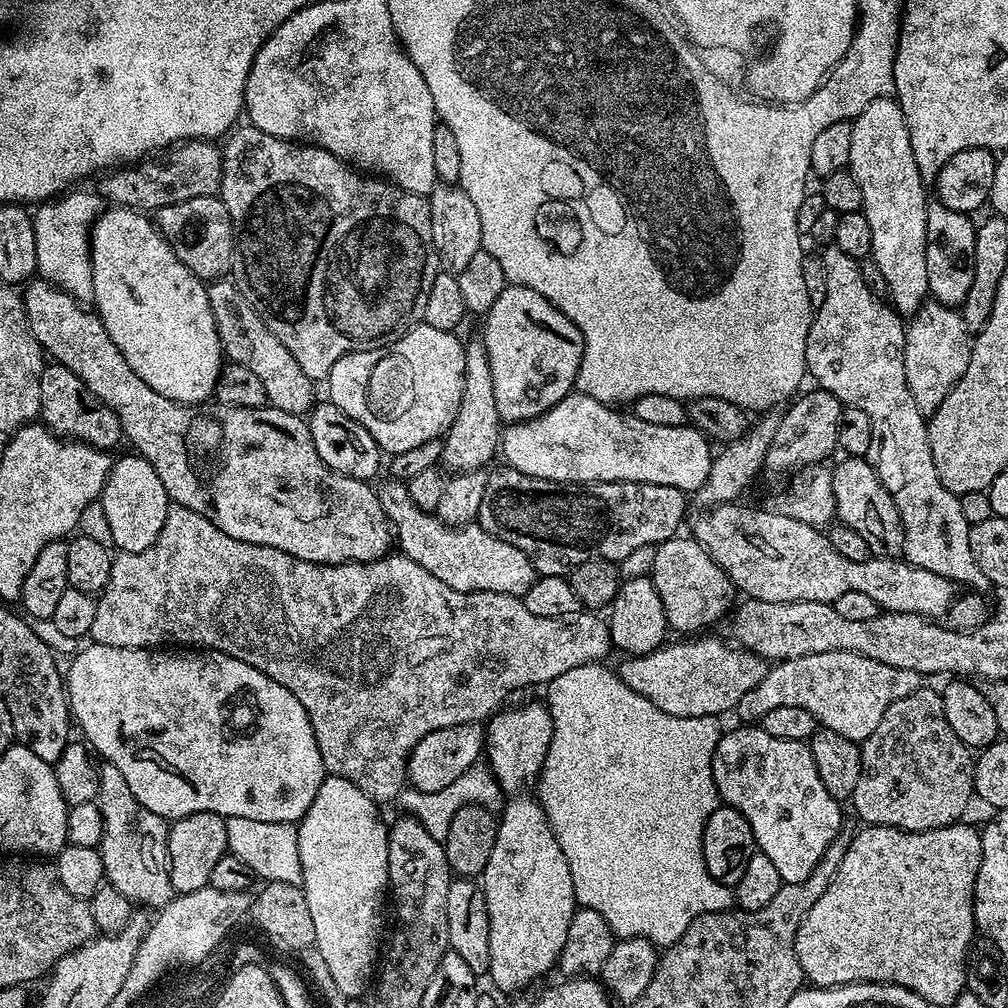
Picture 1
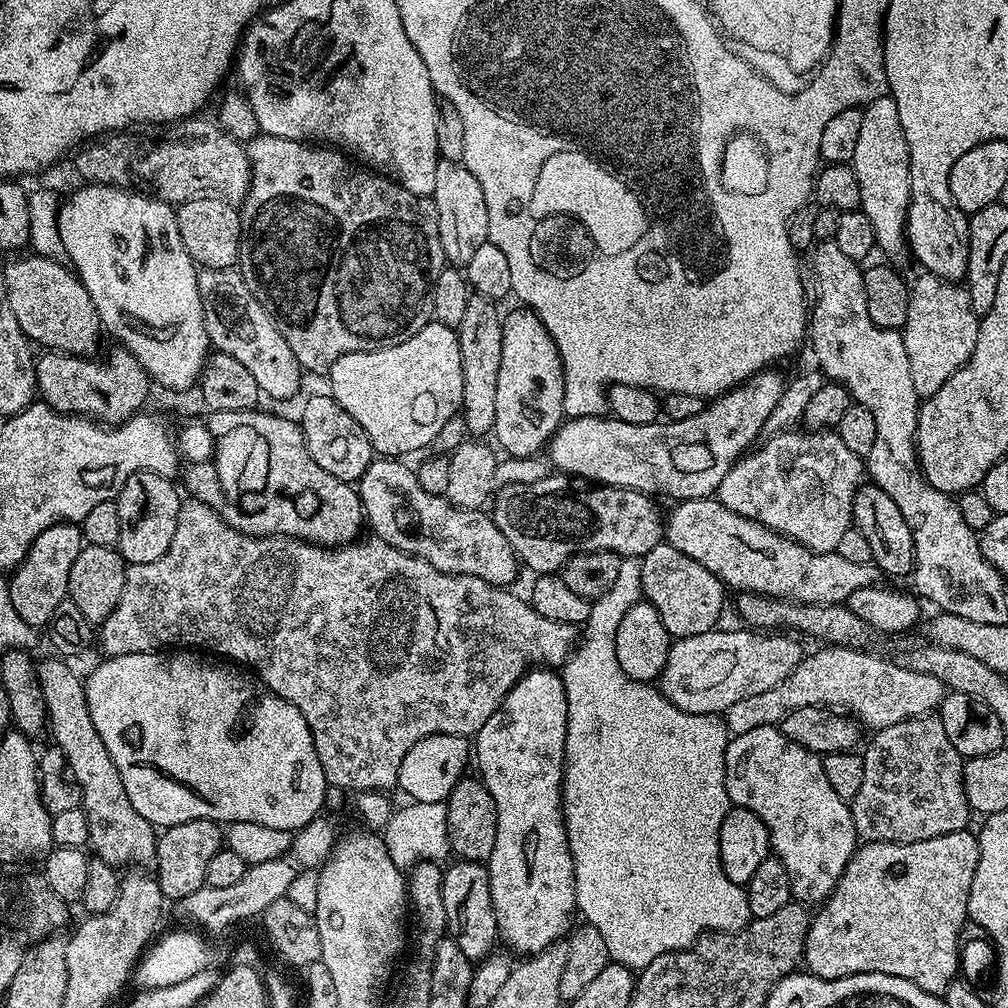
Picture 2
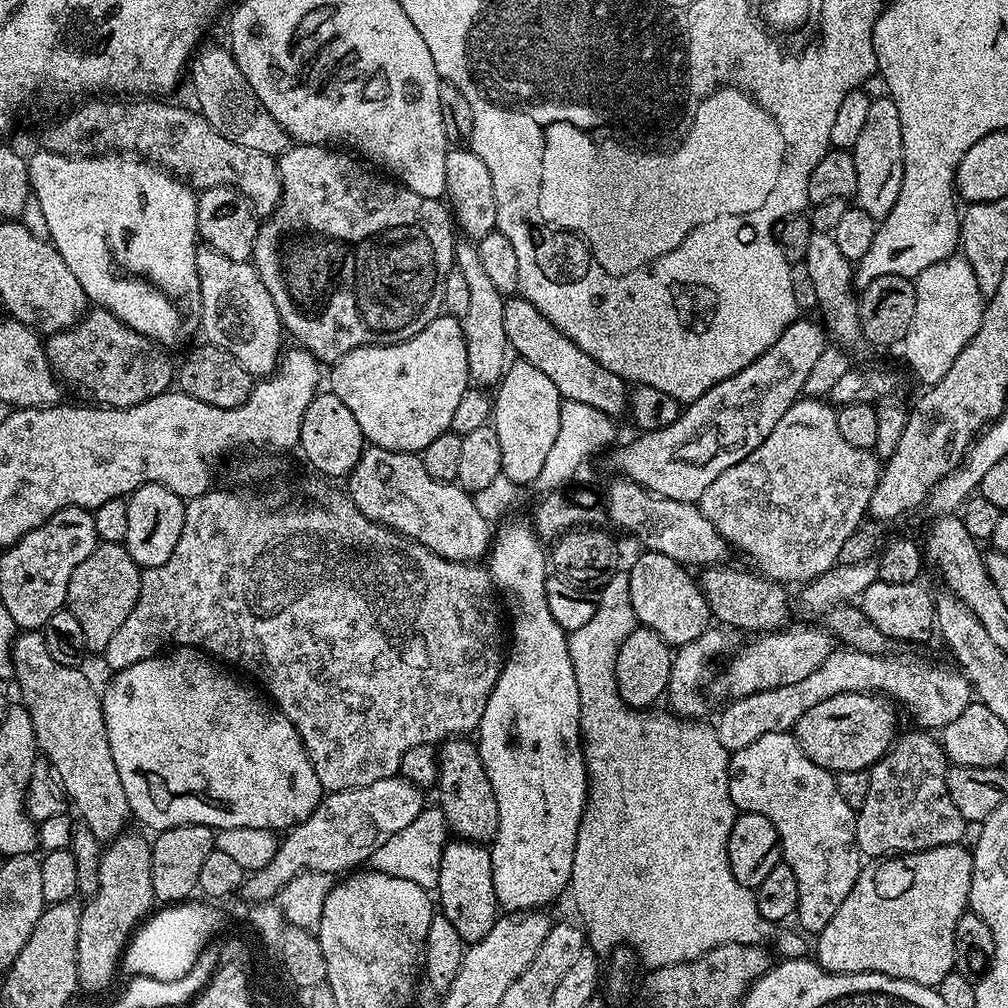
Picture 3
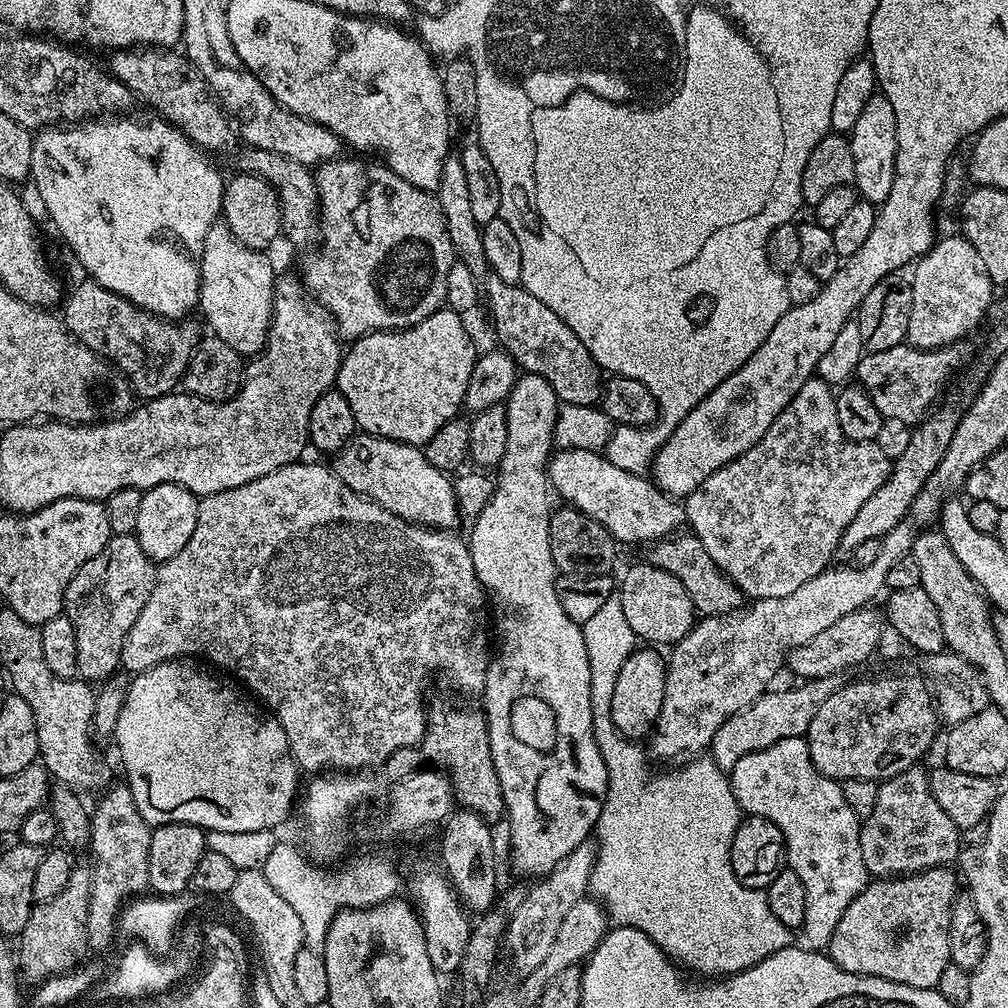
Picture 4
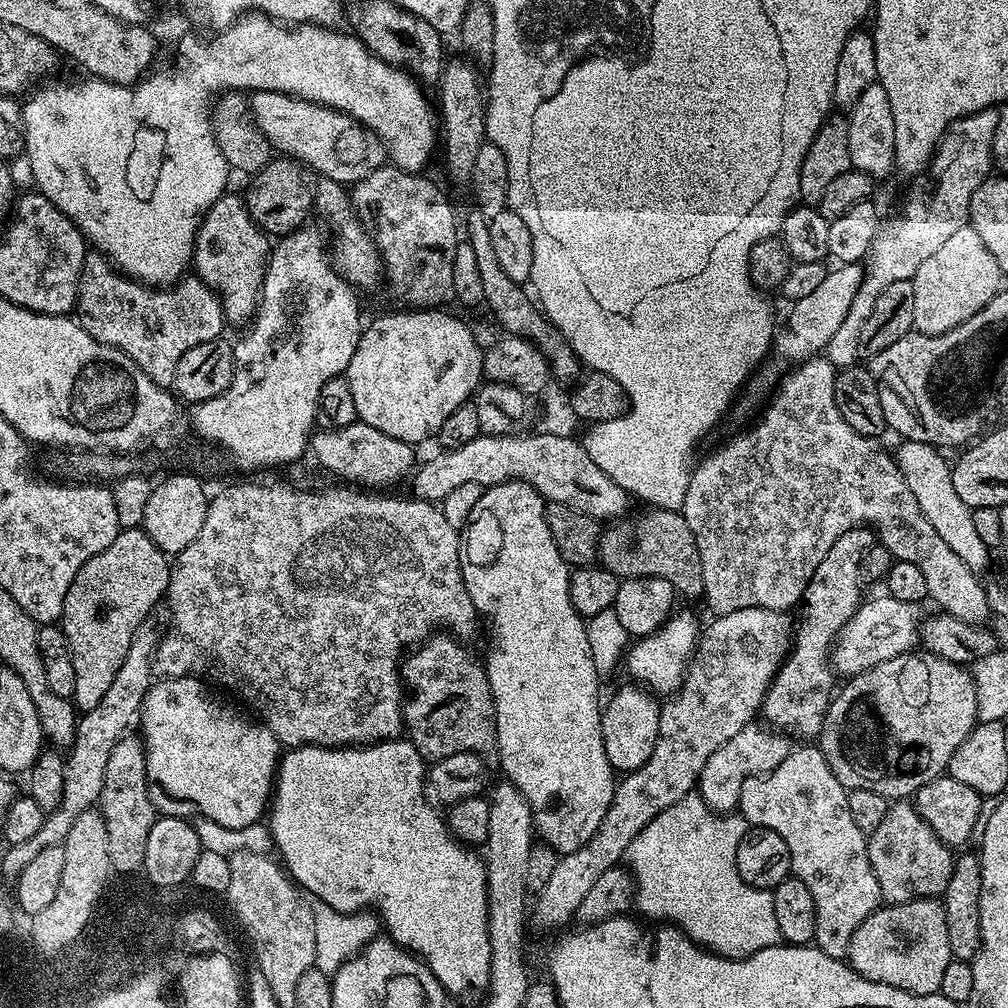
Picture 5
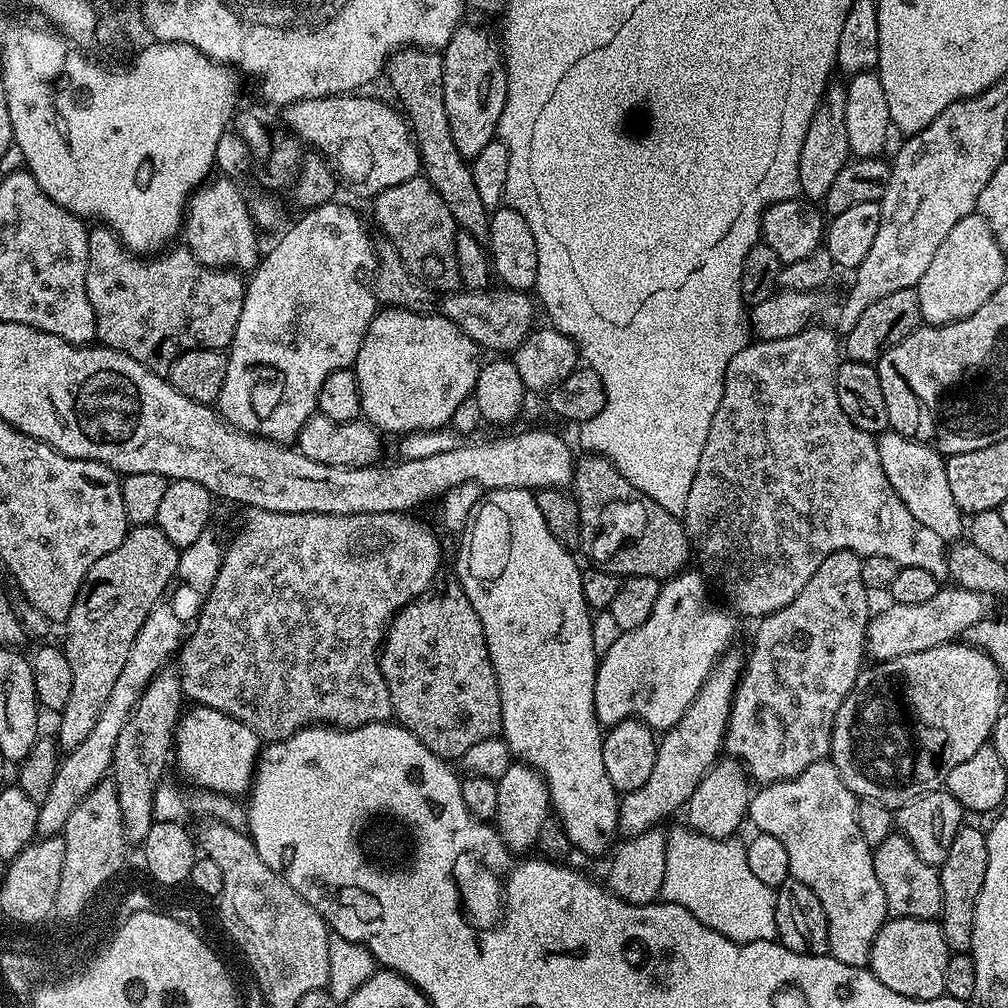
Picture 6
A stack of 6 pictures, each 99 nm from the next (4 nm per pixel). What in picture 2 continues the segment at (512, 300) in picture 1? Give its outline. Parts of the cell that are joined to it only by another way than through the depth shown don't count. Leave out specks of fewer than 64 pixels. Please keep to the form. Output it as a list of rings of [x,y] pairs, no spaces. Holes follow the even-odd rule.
[[[516,306],[512,313],[503,317],[502,366],[498,369],[498,399],[494,410],[495,443],[505,448],[512,458],[532,458],[536,452],[551,441],[552,435],[565,419],[564,414],[564,370],[560,363],[560,352],[554,338],[542,326],[532,311]]]

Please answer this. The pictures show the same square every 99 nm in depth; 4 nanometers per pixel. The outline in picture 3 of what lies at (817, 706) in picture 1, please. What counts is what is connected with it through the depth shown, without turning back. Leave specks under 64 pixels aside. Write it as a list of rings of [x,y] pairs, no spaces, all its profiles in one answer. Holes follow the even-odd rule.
[[[833,650],[830,658],[826,658],[826,662],[822,662],[814,674],[802,678],[802,682],[778,686],[774,690],[762,690],[749,696],[737,696],[725,703],[728,705],[725,706],[720,721],[715,721],[714,724],[718,738],[722,746],[733,753],[742,750],[742,746],[750,746],[750,742],[754,742],[754,738],[762,738],[762,734],[792,732],[798,718],[802,718],[810,706],[818,706],[818,702],[826,702],[826,698],[834,698],[834,694],[843,692],[886,696],[903,711],[905,708],[924,730],[943,730],[947,724],[954,722],[954,718],[958,718],[958,714],[962,714],[962,710],[966,710],[968,704],[973,703],[974,689],[963,672],[951,672],[928,660],[896,655],[871,656],[851,650]]]

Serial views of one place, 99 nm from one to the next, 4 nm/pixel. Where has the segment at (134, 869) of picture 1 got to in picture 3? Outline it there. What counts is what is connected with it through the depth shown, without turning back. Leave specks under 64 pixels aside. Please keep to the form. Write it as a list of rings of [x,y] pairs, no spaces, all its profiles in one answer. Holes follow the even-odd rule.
[[[24,630],[12,642],[12,675],[14,684],[20,687],[19,703],[34,722],[34,734],[39,751],[52,763],[52,770],[64,788],[64,795],[76,803],[75,815],[81,816],[83,827],[89,828],[101,842],[112,840],[129,827],[132,816],[130,802],[126,802],[126,790],[122,778],[118,778],[118,766],[114,766],[114,754],[110,754],[110,742],[106,738],[104,702],[101,693],[88,681],[83,667],[71,668],[54,658],[50,640],[43,631]]]

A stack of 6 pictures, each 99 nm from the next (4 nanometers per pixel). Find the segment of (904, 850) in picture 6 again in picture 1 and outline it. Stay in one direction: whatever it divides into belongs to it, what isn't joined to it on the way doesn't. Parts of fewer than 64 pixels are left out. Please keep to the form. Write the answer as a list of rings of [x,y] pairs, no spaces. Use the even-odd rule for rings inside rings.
[[[921,686],[914,694],[898,698],[882,714],[882,722],[874,729],[870,738],[862,741],[861,774],[850,799],[850,806],[864,819],[865,825],[890,826],[907,832],[934,830],[942,826],[963,821],[968,803],[974,800],[972,774],[974,752],[968,748],[946,722],[944,697],[928,686]]]

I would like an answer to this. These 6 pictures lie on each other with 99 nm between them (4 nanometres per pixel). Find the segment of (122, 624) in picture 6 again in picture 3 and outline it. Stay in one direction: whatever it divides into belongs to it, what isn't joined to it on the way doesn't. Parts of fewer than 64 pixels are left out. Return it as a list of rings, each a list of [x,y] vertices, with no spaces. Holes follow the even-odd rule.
[[[97,543],[96,548],[86,558],[86,562],[78,565],[78,570],[70,574],[68,587],[67,609],[78,618],[82,625],[85,645],[92,648],[96,654],[103,653],[106,642],[114,638],[118,626],[130,618],[130,610],[138,602],[140,593],[140,565],[130,558],[127,548],[123,544]]]

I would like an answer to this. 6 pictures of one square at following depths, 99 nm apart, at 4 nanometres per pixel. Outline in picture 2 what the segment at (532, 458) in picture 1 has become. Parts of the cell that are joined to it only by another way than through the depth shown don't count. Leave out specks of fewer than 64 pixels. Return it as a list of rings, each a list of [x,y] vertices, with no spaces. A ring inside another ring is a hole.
[[[776,370],[755,372],[744,383],[737,384],[730,391],[717,395],[694,418],[685,420],[631,425],[628,422],[604,416],[568,418],[552,435],[546,448],[546,456],[553,469],[572,478],[585,476],[588,482],[595,482],[600,486],[633,488],[635,492],[646,492],[653,498],[669,496],[672,502],[703,500],[711,497],[719,489],[722,478],[726,478],[732,465],[757,443],[756,435],[764,432],[766,418],[770,418],[770,410],[778,406],[785,383],[785,377],[780,377]]]

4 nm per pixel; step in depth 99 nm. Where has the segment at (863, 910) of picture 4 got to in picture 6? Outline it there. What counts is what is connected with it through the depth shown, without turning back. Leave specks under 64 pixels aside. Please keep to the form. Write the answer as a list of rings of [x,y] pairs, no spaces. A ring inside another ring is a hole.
[[[898,916],[885,920],[872,943],[868,968],[894,994],[929,1000],[944,995],[948,943],[936,920],[919,920]]]

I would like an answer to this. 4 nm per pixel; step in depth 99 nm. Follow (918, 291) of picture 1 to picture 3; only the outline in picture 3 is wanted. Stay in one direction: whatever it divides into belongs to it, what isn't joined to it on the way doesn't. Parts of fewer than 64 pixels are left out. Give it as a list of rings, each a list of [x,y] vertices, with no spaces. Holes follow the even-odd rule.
[[[887,94],[873,99],[866,117],[866,123],[858,142],[851,148],[854,158],[854,170],[858,170],[858,186],[855,203],[870,218],[882,221],[898,199],[898,190],[902,190],[904,173],[904,155],[902,154],[902,121],[898,118],[898,106],[894,106],[892,97]]]

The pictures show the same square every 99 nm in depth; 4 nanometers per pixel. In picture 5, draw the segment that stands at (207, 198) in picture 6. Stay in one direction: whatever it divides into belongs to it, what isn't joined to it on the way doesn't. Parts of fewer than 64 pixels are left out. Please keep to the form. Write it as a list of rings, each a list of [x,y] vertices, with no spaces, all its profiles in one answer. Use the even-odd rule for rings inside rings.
[[[225,194],[210,206],[200,229],[196,231],[196,245],[192,251],[195,275],[206,282],[224,301],[224,318],[229,325],[247,325],[260,304],[264,272],[268,269],[270,240],[252,221],[247,203]],[[269,243],[269,244],[268,244]]]

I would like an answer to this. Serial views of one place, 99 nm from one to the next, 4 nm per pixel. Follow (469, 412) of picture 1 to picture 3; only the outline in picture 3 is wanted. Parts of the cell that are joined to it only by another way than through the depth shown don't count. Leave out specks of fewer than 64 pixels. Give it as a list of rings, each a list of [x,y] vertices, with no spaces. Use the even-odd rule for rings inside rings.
[[[467,238],[457,239],[456,242],[454,264],[462,274],[462,278],[466,278],[470,301],[466,314],[459,317],[459,321],[466,338],[466,366],[469,381],[485,390],[492,390],[499,385],[500,379],[504,376],[504,369],[510,363],[510,347],[503,314],[506,296],[486,275],[486,270],[482,267],[482,258],[478,258],[476,245],[477,241]]]

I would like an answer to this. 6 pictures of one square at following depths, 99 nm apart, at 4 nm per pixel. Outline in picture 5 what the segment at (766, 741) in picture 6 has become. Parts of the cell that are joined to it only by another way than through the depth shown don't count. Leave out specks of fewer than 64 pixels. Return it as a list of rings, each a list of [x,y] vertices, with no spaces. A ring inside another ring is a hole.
[[[871,527],[851,528],[838,538],[838,542],[834,542],[834,546],[830,546],[826,558],[818,562],[798,608],[800,624],[798,620],[798,627],[792,637],[792,647],[780,663],[780,669],[764,696],[762,716],[765,716],[763,719],[771,727],[783,730],[793,737],[819,737],[824,713],[828,711],[834,695],[830,649],[836,642],[837,634],[843,630],[846,622],[850,622],[862,603],[862,554],[866,554],[866,550],[876,543],[878,537]]]

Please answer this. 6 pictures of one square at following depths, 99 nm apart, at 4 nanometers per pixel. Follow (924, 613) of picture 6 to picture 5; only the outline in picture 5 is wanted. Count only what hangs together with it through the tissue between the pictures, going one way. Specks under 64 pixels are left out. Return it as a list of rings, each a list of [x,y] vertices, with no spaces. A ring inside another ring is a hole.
[[[887,594],[865,599],[830,649],[832,671],[837,677],[851,678],[917,647],[922,636],[920,604],[907,604]]]

